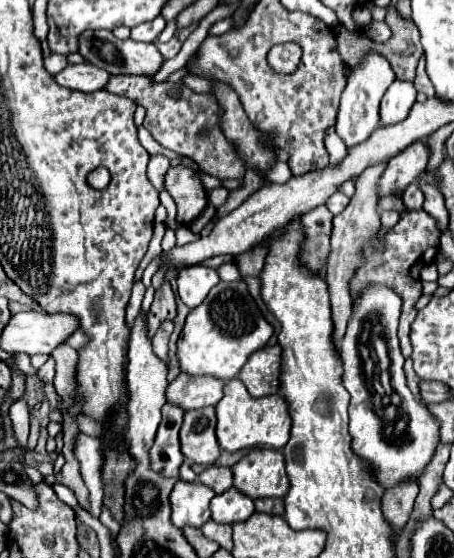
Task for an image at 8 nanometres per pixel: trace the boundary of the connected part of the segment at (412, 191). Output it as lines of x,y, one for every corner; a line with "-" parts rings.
412,182
404,192
402,192
402,200
408,206
408,210
422,210
422,202
424,202
424,194
420,190
420,186
416,182

